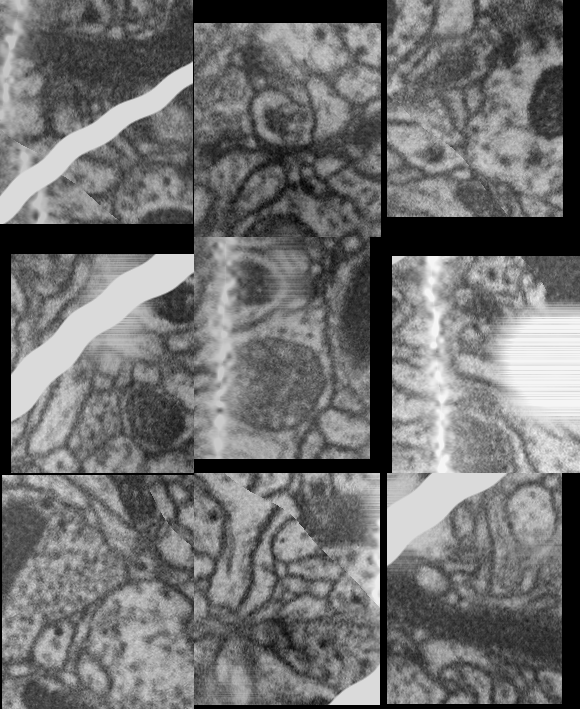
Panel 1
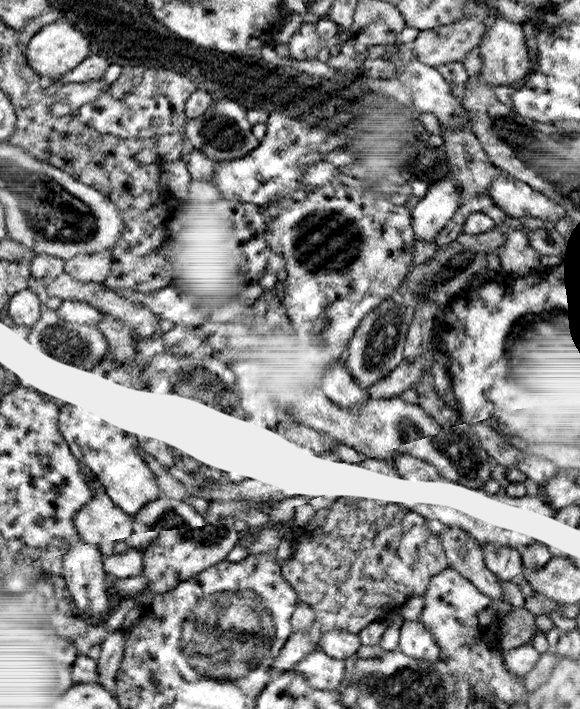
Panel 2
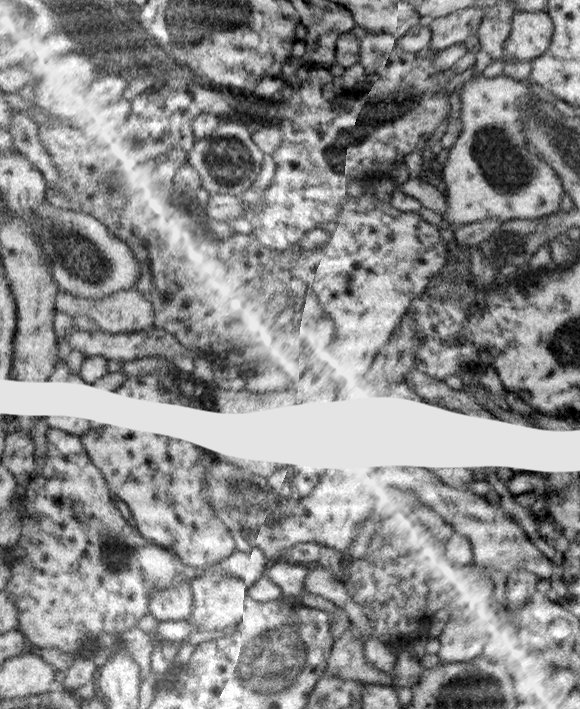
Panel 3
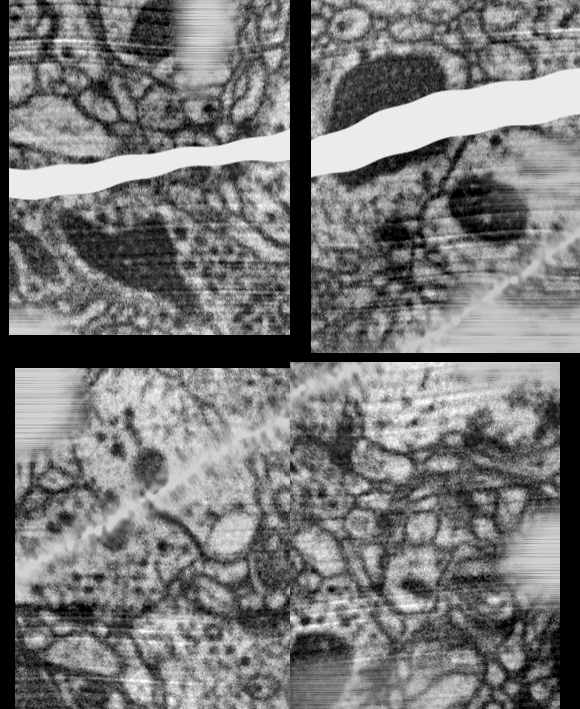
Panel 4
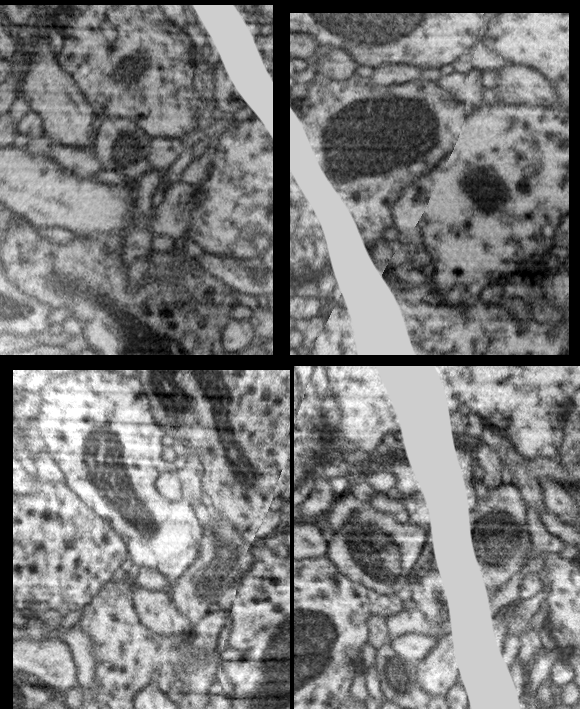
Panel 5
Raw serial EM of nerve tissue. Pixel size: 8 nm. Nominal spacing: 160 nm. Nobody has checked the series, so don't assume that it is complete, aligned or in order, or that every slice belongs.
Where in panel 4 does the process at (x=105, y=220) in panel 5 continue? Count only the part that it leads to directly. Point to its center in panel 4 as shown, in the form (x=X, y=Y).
(x=50, y=124)

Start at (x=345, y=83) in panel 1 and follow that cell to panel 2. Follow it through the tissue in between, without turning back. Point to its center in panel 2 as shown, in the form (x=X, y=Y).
(x=102, y=526)

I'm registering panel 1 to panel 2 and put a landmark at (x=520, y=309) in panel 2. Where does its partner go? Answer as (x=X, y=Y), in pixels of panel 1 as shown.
(x=551, y=72)

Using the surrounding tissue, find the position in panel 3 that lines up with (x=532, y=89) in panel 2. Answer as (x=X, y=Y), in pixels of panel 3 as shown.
(x=557, y=57)

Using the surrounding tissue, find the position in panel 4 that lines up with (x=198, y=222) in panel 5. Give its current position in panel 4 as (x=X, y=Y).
(x=241, y=199)

